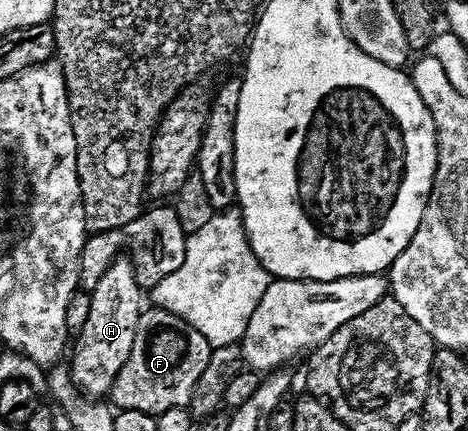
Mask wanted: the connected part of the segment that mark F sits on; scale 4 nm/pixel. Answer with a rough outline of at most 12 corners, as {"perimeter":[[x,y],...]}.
{"perimeter":[[141,309],[116,410],[187,407],[214,356],[174,312]]}

